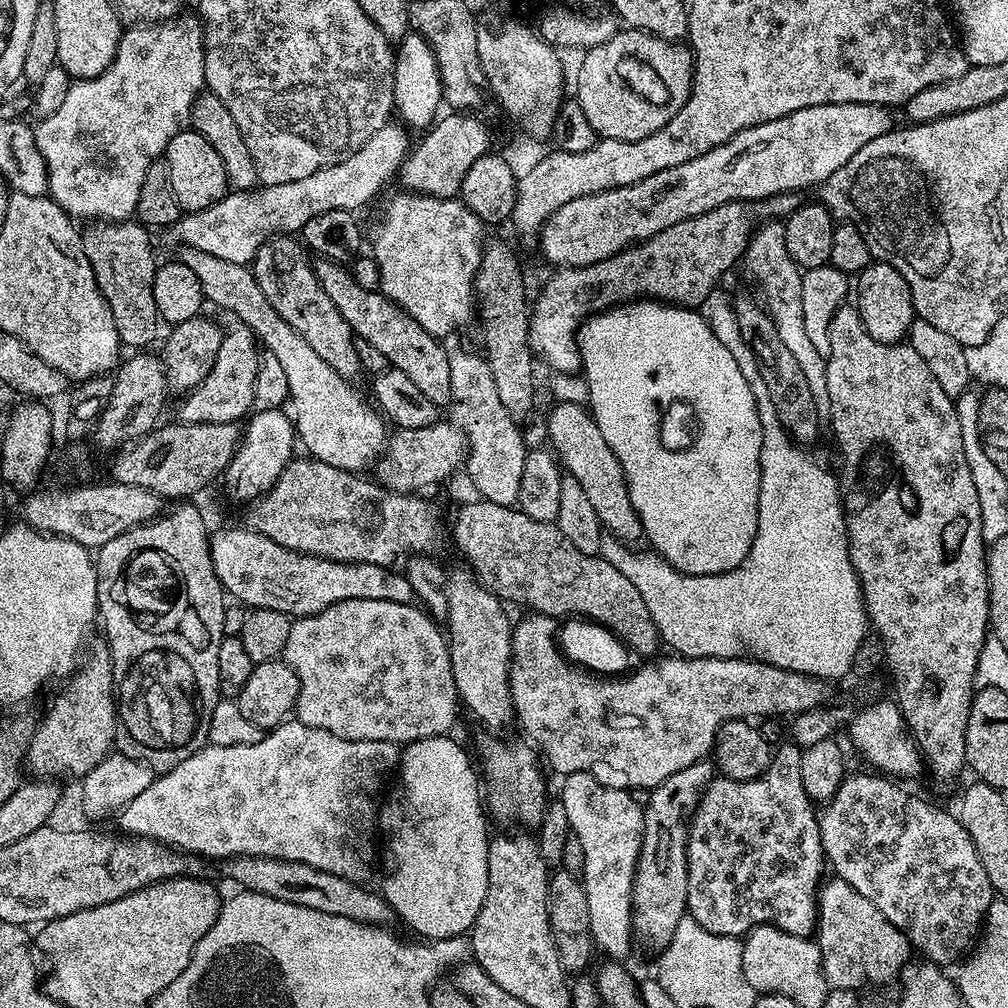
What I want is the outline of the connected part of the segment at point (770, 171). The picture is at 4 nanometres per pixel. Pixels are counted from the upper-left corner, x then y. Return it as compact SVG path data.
M823 104L806 106L802 110L794 110L794 114L774 118L774 122L762 122L758 126L744 128L725 144L714 146L714 150L702 154L702 158L690 158L690 162L682 162L682 166L670 166L670 170L658 170L658 174L650 174L650 178L642 178L642 182L634 182L630 186L566 202L566 206L554 210L552 217L540 229L540 252L550 263L556 264L552 266L581 268L587 264L602 262L624 248L630 248L642 240L649 240L654 234L665 232L678 222L704 216L723 204L749 202L748 200L766 202L784 192L796 194L799 193L799 188L808 188L811 184L818 186L830 174L834 174L834 170L854 158L854 154L858 154L858 150L862 150L866 142L882 138L882 134L891 132L894 127L892 112L891 107L883 104Z

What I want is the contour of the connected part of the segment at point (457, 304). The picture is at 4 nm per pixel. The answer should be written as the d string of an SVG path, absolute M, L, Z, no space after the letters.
M400 190L388 200L380 225L372 232L370 255L380 271L380 287L385 298L392 300L430 335L443 338L455 328L464 328L478 308L473 284L479 270L485 225L460 199L421 196L419 192Z

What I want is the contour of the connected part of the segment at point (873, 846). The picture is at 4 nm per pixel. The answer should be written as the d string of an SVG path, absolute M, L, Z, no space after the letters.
M860 772L857 776L852 776L852 774L845 775L843 782L838 786L838 790L834 793L832 799L819 809L818 819L824 855L831 871L833 868L836 871L833 873L839 879L844 880L850 886L854 886L854 890L858 890L858 894L862 894L862 898L868 899L869 902L874 902L874 906L879 912L899 932L903 932L908 937L913 949L921 957L932 961L933 964L949 966L948 964L954 963L953 965L955 965L957 962L963 961L969 955L970 949L977 943L978 937L981 935L984 916L988 913L988 908L994 899L994 889L990 878L986 878L986 870L978 858L978 850L974 850L974 842L970 838L970 834L953 813L951 816L950 813L943 812L942 809L935 808L932 804L927 804L922 797L915 796L914 793L907 792L904 788L899 788L892 780L883 780L880 776L871 776L868 772Z

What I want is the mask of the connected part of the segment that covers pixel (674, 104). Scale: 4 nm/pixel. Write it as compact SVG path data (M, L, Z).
M640 28L618 30L609 40L587 49L581 56L584 57L576 72L574 98L578 106L582 106L582 114L586 114L586 122L590 122L602 140L634 142L662 130L662 126L682 110L692 89L693 53L683 43L663 40Z

